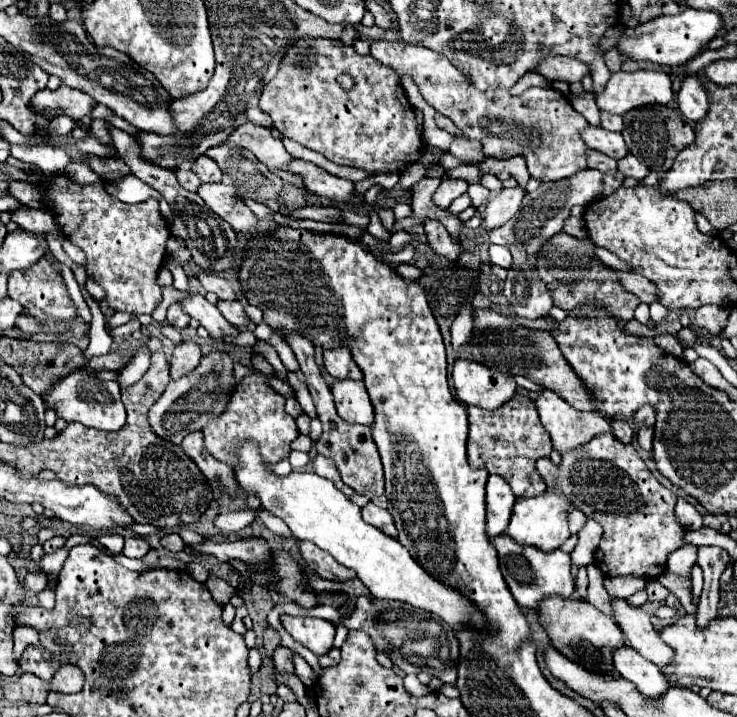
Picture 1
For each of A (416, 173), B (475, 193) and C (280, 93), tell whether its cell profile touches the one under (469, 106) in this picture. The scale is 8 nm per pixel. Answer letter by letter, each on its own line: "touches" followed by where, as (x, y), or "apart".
A: apart
B: apart
C: touches (385, 65)

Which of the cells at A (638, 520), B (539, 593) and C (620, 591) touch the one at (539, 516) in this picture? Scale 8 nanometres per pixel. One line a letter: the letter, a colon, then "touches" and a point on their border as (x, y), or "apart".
A: touches (560, 494)
B: touches (529, 545)
C: apart

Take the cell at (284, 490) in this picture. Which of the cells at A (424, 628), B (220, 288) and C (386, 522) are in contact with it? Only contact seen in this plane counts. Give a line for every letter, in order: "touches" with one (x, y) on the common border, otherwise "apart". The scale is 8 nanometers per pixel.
A: touches (418, 608)
B: apart
C: touches (376, 527)

